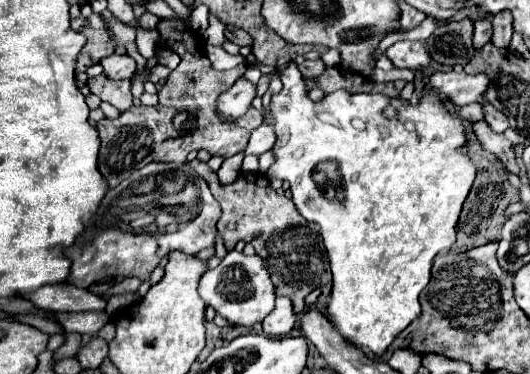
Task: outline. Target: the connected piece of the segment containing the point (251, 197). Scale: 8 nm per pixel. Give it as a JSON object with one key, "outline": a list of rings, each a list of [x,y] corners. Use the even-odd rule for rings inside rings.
{"outline":[[[193,160],[191,168],[203,180],[207,180],[215,200],[221,204],[223,214],[219,218],[217,230],[221,232],[227,250],[235,248],[239,240],[249,242],[255,248],[255,254],[263,258],[265,268],[275,284],[275,294],[291,298],[295,314],[299,314],[305,308],[305,296],[311,290],[331,284],[331,270],[327,264],[327,252],[321,242],[319,226],[307,222],[289,198],[279,196],[269,186],[265,174],[241,174],[233,184],[221,186],[217,174],[211,172],[207,164]]]}

